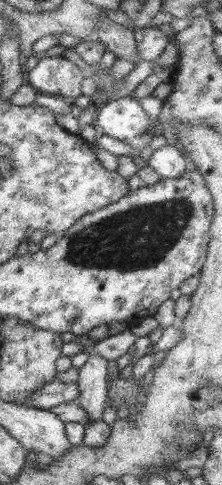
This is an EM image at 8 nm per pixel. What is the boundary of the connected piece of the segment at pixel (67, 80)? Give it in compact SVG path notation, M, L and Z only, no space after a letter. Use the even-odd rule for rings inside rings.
M40 56L35 67L24 73L25 82L39 93L69 96L72 99L81 95L79 86L83 75L71 57L58 56L46 59Z

